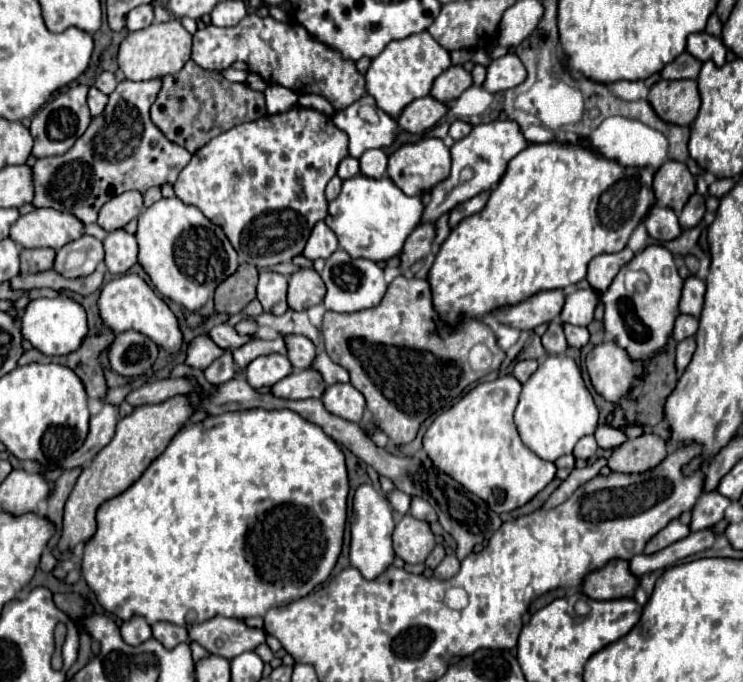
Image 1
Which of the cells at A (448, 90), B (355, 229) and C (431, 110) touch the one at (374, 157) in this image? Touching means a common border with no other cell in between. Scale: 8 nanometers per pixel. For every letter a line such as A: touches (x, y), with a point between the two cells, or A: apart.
A: apart
B: touches (372, 177)
C: apart

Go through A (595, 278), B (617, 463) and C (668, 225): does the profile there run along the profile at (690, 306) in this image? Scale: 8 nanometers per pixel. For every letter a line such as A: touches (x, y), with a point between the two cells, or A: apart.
A: apart
B: apart
C: apart

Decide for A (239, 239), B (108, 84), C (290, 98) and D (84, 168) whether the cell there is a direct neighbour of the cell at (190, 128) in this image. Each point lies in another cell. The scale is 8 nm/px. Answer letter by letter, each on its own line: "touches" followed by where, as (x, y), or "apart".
A: touches (227, 131)
B: apart
C: touches (265, 103)
D: touches (160, 129)

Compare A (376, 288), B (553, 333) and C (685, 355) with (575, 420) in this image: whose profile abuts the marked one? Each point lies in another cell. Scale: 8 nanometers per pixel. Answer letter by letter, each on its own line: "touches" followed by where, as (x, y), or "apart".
A: apart
B: touches (557, 354)
C: apart

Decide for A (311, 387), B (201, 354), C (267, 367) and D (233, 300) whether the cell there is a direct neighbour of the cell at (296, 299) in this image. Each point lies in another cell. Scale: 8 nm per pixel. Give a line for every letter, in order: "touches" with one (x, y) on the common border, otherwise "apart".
A: apart
B: apart
C: apart
D: apart

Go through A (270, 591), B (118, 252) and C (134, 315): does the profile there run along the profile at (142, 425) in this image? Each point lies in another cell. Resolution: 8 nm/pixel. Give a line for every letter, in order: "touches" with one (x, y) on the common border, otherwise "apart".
A: touches (133, 483)
B: apart
C: apart

